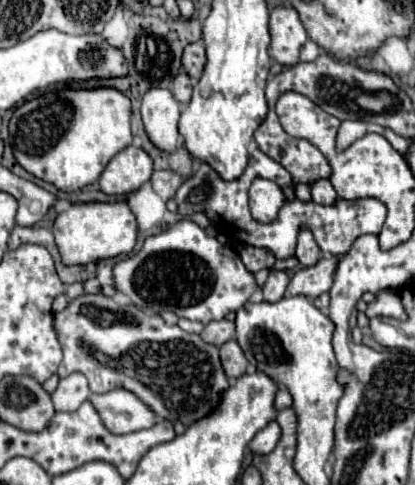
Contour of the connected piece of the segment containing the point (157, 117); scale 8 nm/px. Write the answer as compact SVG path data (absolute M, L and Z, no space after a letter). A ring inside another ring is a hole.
M150 89L142 97L142 121L144 129L160 151L176 151L178 149L178 119L180 119L180 103L168 89Z

